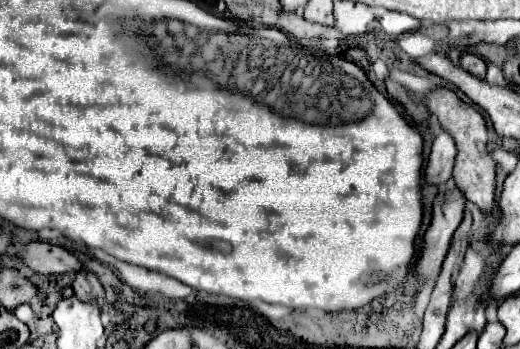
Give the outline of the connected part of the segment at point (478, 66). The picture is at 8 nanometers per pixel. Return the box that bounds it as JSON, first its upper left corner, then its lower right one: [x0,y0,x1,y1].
[460,52,486,78]

